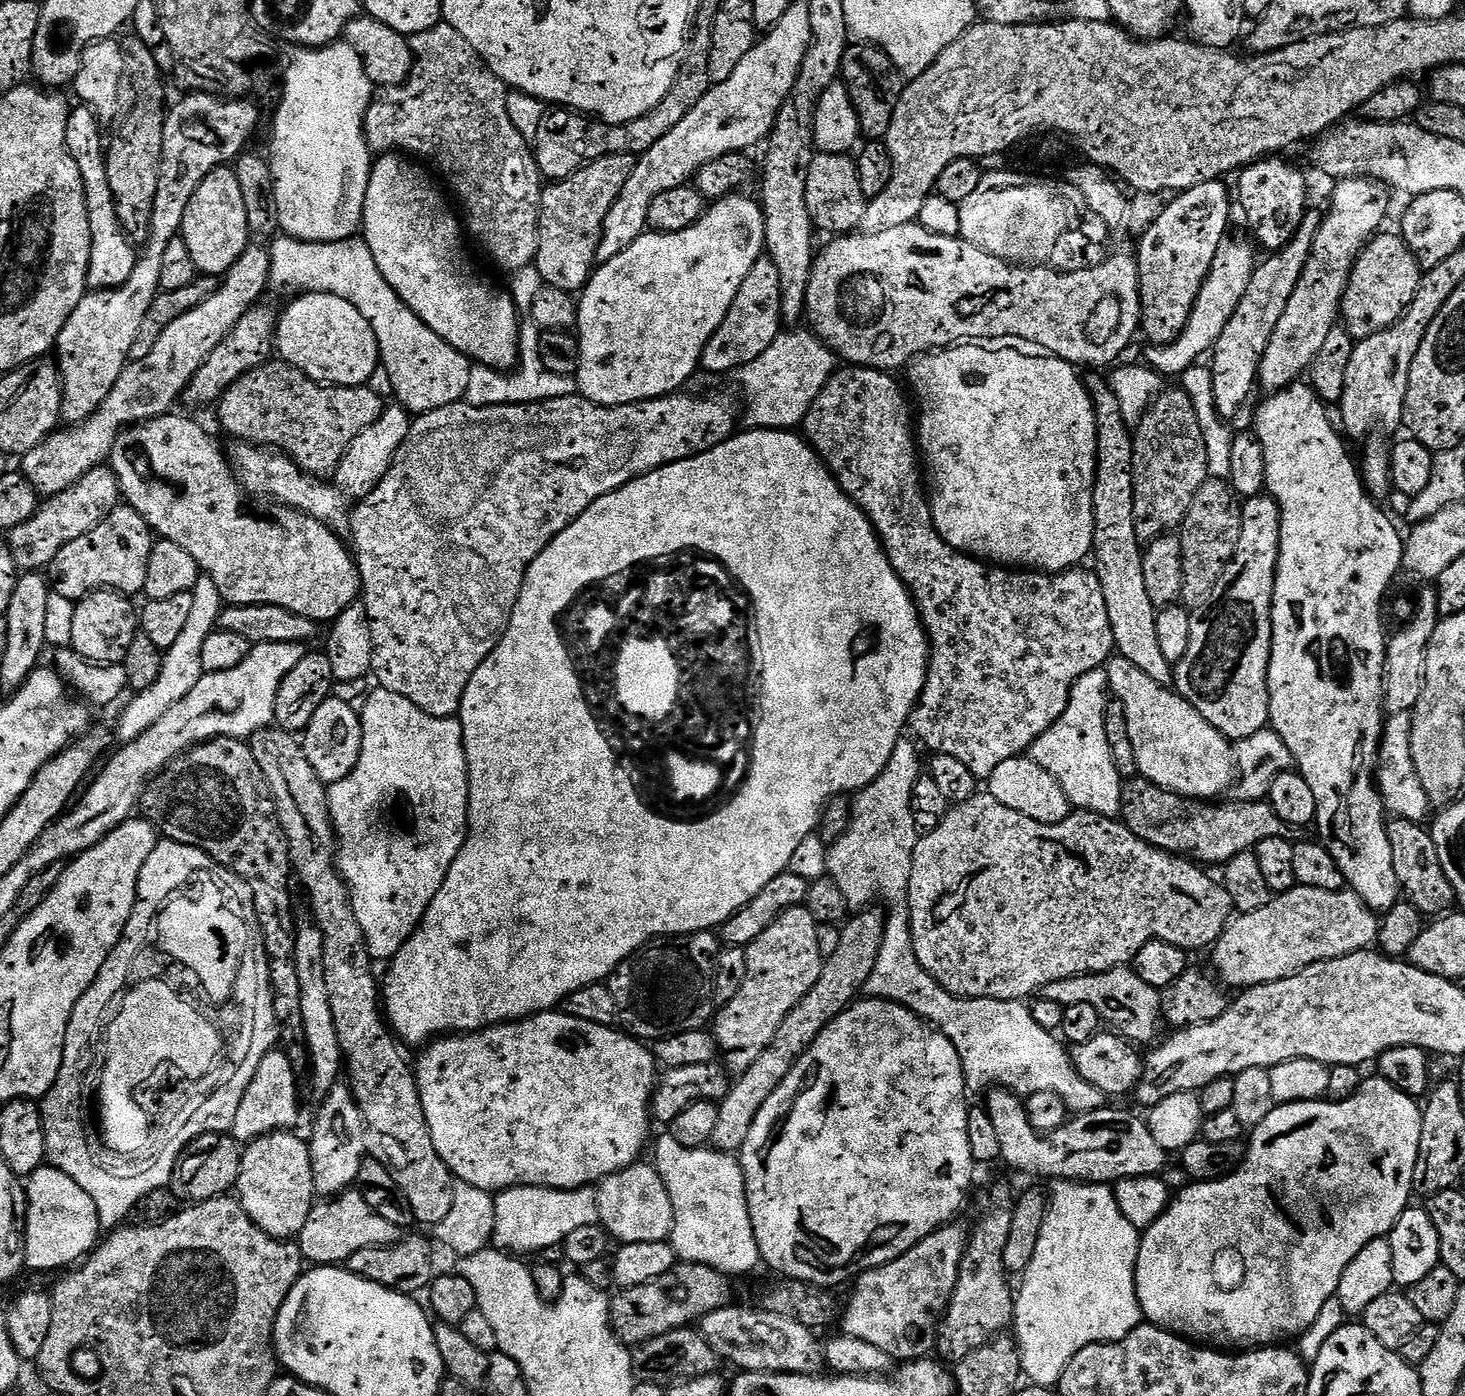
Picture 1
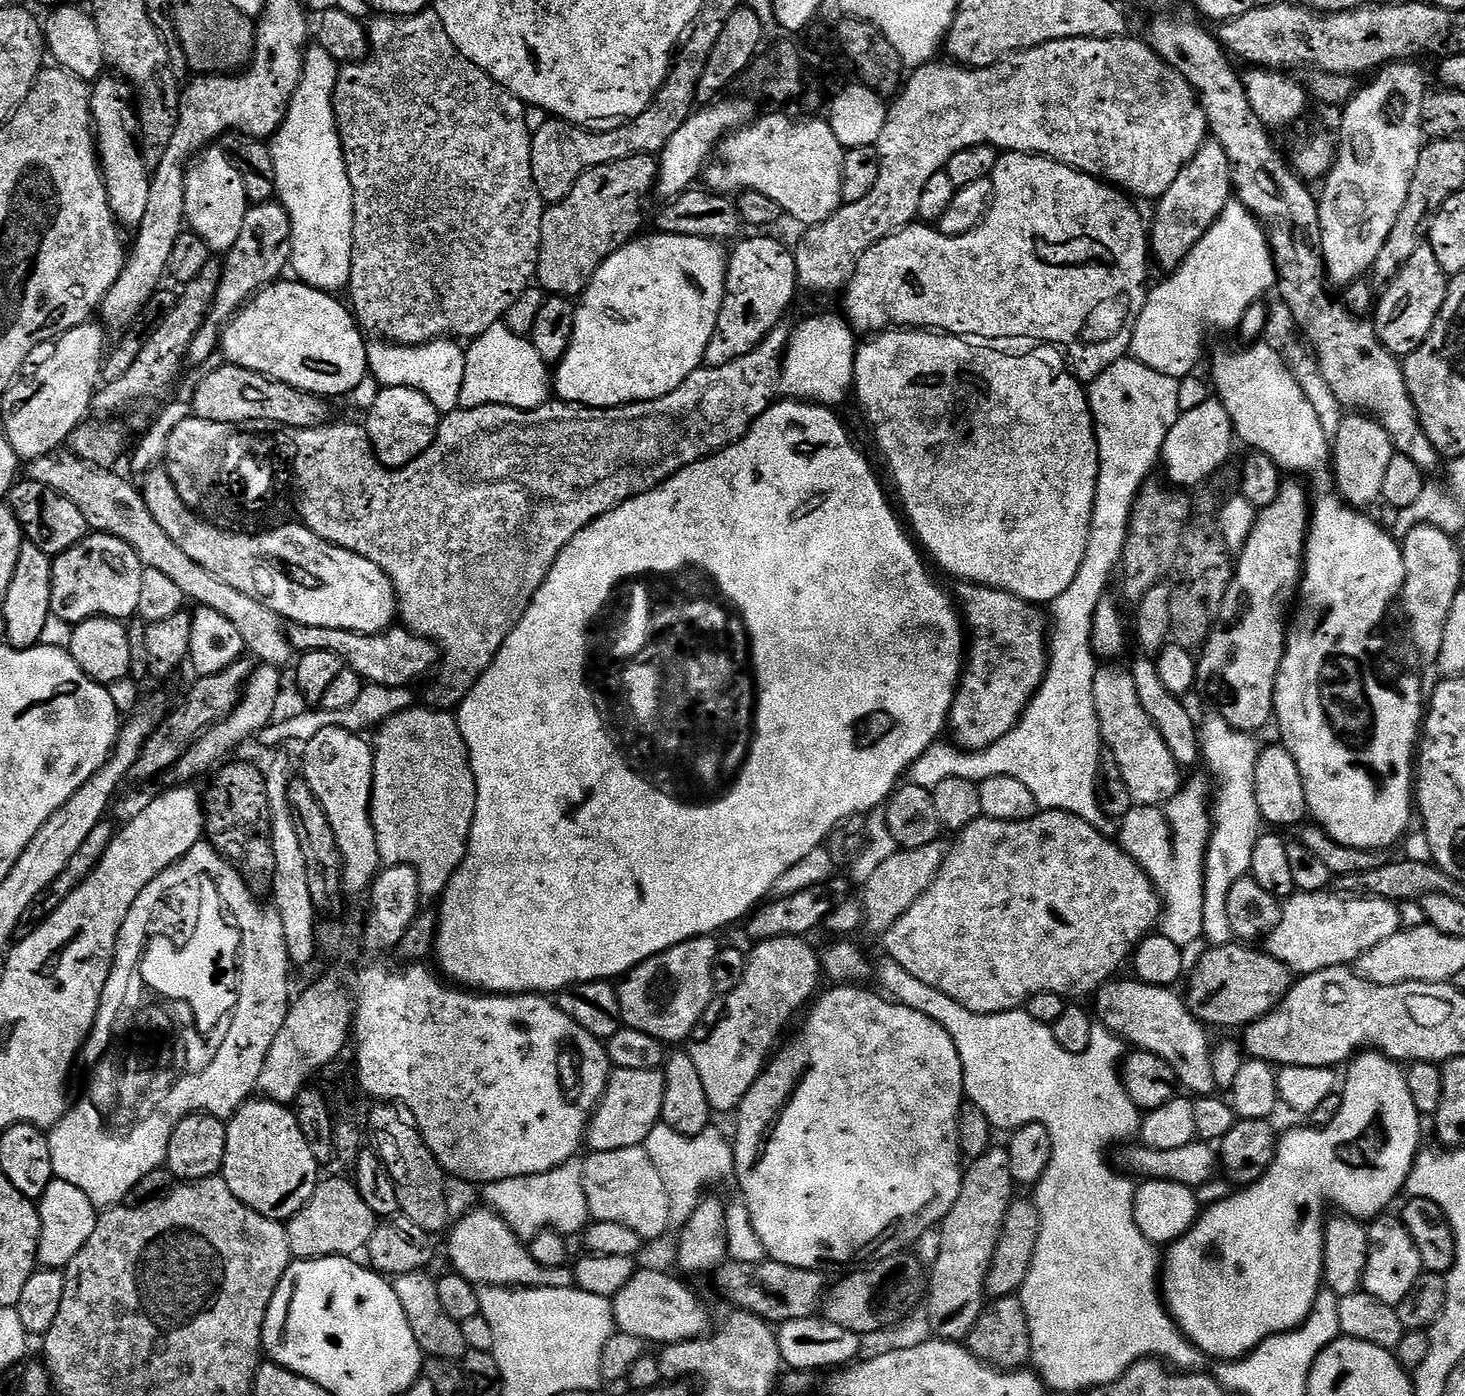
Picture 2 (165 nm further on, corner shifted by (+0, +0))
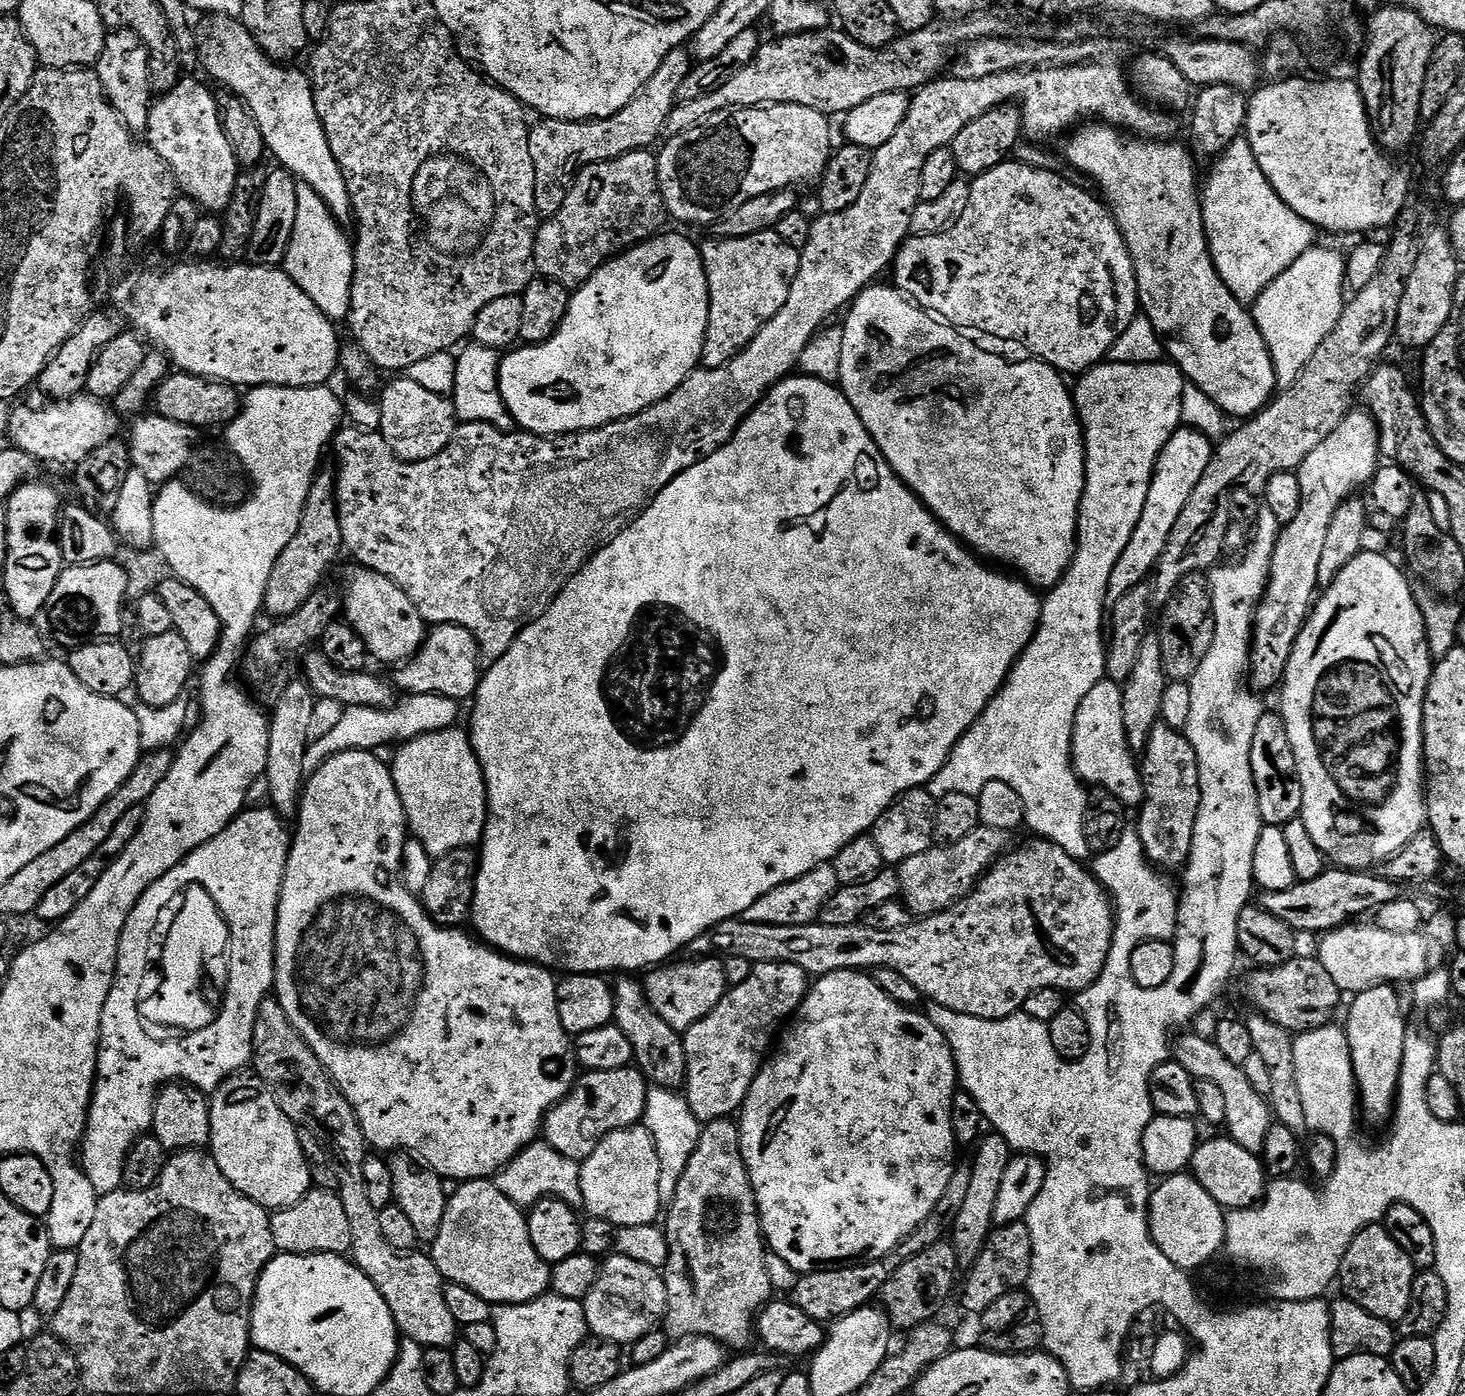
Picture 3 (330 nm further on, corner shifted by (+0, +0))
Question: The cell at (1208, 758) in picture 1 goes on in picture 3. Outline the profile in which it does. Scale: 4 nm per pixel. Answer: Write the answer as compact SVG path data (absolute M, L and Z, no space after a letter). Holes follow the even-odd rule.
M1103 679L1082 698L1082 706L1078 706L1078 714L1074 718L1074 734L1072 735L1072 768L1085 785L1097 784L1097 789L1121 800L1126 806L1139 806L1144 802L1144 778L1138 767L1137 757L1126 742L1126 725L1122 722L1122 694L1121 685L1113 680Z

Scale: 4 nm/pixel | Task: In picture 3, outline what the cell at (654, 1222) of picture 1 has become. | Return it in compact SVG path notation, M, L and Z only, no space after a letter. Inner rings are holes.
M637 1126L611 1132L597 1144L594 1154L580 1165L580 1185L582 1186L582 1208L588 1216L597 1216L610 1222L615 1228L626 1226L646 1226L656 1224L662 1216L662 1205L658 1198L658 1154L654 1138L650 1138L647 1128Z

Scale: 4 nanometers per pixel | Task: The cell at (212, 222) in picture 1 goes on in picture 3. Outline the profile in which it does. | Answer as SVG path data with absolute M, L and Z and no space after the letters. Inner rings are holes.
M188 78L181 79L179 84L176 84L168 92L163 93L153 103L152 113L148 119L148 131L146 133L146 143L154 149L158 154L158 158L162 158L162 162L166 162L166 166L171 170L172 175L176 178L179 191L183 193L185 197L188 197L196 203L197 207L208 214L222 214L230 206L230 198L234 194L234 186L236 185L236 178L238 175L238 165L234 158L234 150L230 150L230 138L226 138L226 130L224 129L224 122L221 117L218 106L216 105L216 98L213 89L208 89L207 83L199 84L196 80L188 80Z

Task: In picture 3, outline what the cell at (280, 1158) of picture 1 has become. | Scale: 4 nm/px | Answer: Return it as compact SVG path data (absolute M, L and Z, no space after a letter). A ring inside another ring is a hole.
M237 1074L226 1077L220 1083L220 1087L211 1093L210 1154L218 1162L218 1170L222 1170L222 1174L226 1174L228 1181L246 1198L258 1202L269 1210L289 1208L298 1203L313 1187L310 1160L304 1157L304 1144L300 1141L301 1133L292 1119L282 1110L282 1106L278 1106L276 1096L271 1090L261 1090L257 1084L255 1075Z

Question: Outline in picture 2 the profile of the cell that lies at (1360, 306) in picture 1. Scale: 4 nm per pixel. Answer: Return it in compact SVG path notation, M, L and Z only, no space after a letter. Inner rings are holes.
M1422 242L1418 250L1402 266L1402 270L1394 279L1387 281L1384 293L1379 293L1374 304L1374 323L1376 336L1390 355L1405 358L1411 352L1419 353L1424 348L1426 338L1446 302L1448 293L1449 273L1438 266L1438 258L1434 258L1434 250ZM1376 316L1376 317L1375 317Z

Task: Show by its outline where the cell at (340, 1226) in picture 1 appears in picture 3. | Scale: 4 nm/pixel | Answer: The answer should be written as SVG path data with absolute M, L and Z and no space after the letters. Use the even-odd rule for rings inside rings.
M313 1187L294 1206L273 1211L271 1217L277 1253L290 1256L312 1256L315 1252L351 1253L350 1222L336 1192Z

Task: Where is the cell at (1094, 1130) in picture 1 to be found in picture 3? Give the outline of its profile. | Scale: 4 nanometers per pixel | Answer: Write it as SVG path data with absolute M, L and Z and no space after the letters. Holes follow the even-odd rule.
M1221 1134L1213 1140L1201 1139L1197 1143L1190 1174L1218 1202L1221 1208L1231 1210L1234 1208L1253 1208L1255 1204L1265 1199L1264 1187L1270 1183L1270 1177L1264 1167L1264 1161L1257 1153L1246 1150L1246 1146L1238 1146L1227 1135Z

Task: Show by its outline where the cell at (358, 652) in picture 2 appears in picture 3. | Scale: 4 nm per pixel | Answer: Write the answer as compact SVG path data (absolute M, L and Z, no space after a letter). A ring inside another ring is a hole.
M437 624L424 637L424 645L411 660L395 669L394 684L401 693L414 695L442 695L459 702L471 701L476 695L482 675L480 643L470 630L457 624Z

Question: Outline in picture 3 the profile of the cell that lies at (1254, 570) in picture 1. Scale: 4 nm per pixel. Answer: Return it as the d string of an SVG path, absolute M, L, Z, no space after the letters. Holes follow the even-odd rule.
M1366 410L1356 411L1348 411L1346 418L1338 422L1334 434L1330 434L1322 446L1316 447L1296 472L1302 492L1298 514L1294 522L1281 527L1280 537L1274 546L1268 589L1256 608L1256 619L1252 621L1250 684L1257 693L1265 694L1283 681L1294 642L1308 621L1308 613L1318 592L1318 561L1326 542L1326 530L1330 530L1330 518L1334 518L1342 502L1355 497L1359 493L1356 491L1371 481L1381 463L1380 432L1376 429L1376 419Z

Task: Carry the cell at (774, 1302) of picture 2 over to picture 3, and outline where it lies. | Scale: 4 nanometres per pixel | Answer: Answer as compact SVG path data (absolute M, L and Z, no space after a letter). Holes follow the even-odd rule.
M957 1167L956 1173L950 1178L950 1186L946 1186L946 1194L942 1194L942 1198L938 1198L938 1206L934 1206L934 1210L928 1215L926 1222L918 1225L904 1239L904 1242L890 1254L886 1254L869 1264L835 1268L829 1272L821 1270L801 1275L790 1293L792 1303L798 1305L806 1314L810 1314L810 1318L821 1322L841 1320L843 1316L854 1310L871 1305L877 1299L881 1289L886 1286L886 1282L892 1278L894 1270L898 1270L898 1266L902 1266L918 1254L922 1254L922 1250L930 1250L930 1246L934 1246L939 1240L945 1239L951 1233L954 1218L958 1218L958 1210L962 1210L966 1199L971 1173L971 1167Z

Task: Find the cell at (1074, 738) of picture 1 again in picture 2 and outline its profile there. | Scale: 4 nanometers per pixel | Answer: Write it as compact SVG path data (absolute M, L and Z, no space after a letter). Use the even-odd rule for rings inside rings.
M1129 356L1112 363L1102 375L1089 383L1088 404L1092 410L1092 425L1096 428L1100 463L1094 510L1090 518L1090 538L1086 542L1086 558L1082 558L1082 566L1078 566L1078 575L1074 582L1070 582L1067 590L1050 605L1050 655L1048 672L1044 675L1042 686L1033 694L1028 708L1020 716L1020 721L1004 738L998 738L994 746L981 752L966 752L951 742L932 744L922 754L922 758L918 758L907 770L907 779L914 786L931 790L938 786L938 782L946 782L946 778L966 778L977 782L999 776L1018 778L1018 782L1022 782L1022 786L1026 786L1030 794L1034 794L1041 809L1069 812L1090 822L1090 826L1109 838L1117 835L1117 821L1111 820L1100 809L1096 797L1096 775L1102 741L1098 714L1094 710L1094 678L1098 661L1092 654L1090 630L1094 622L1094 610L1098 610L1098 602L1109 591L1108 583L1112 580L1112 572L1114 576L1120 567L1120 559L1124 557L1128 523L1136 495L1153 475L1152 467L1161 463L1166 434L1170 434L1174 422L1178 422L1180 417L1179 388L1178 380L1143 366Z

